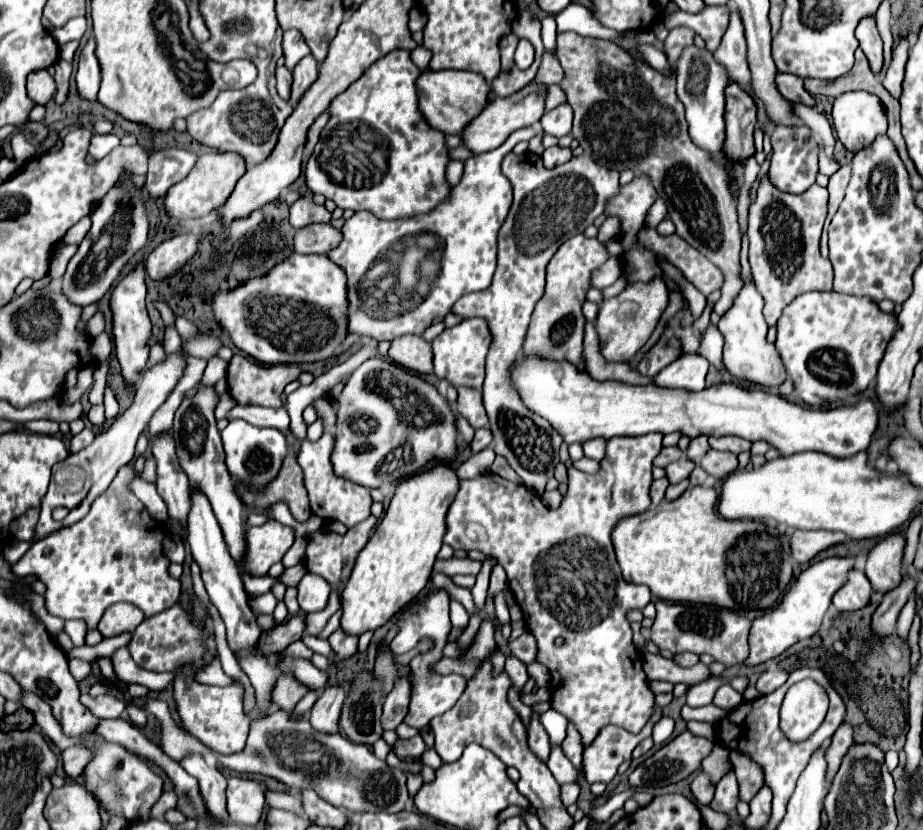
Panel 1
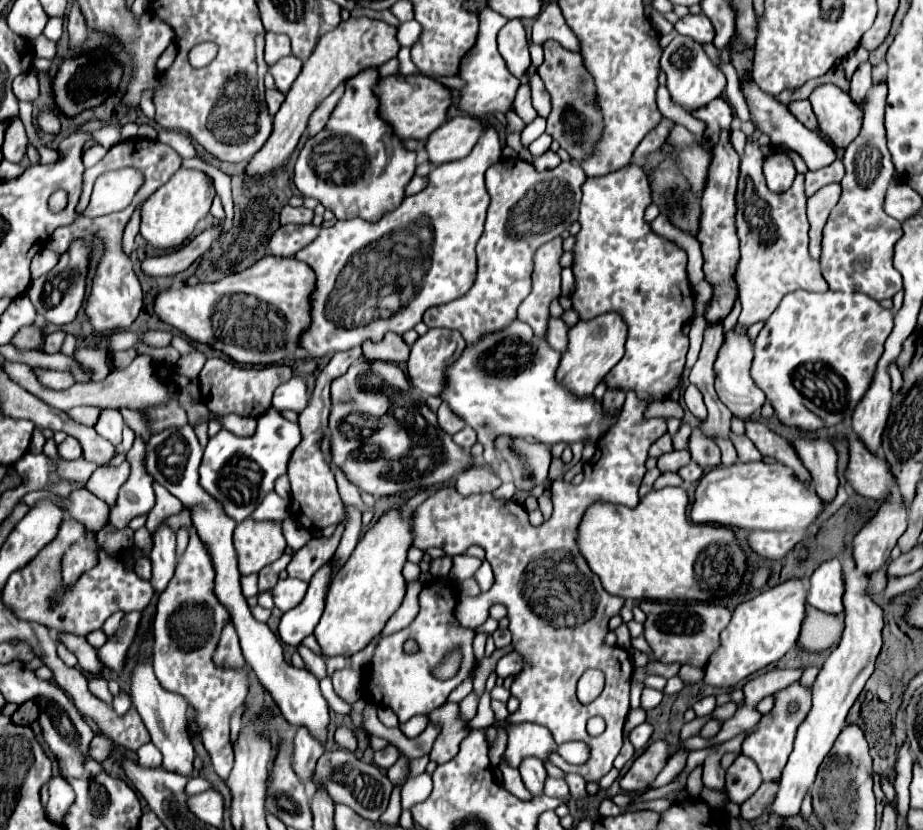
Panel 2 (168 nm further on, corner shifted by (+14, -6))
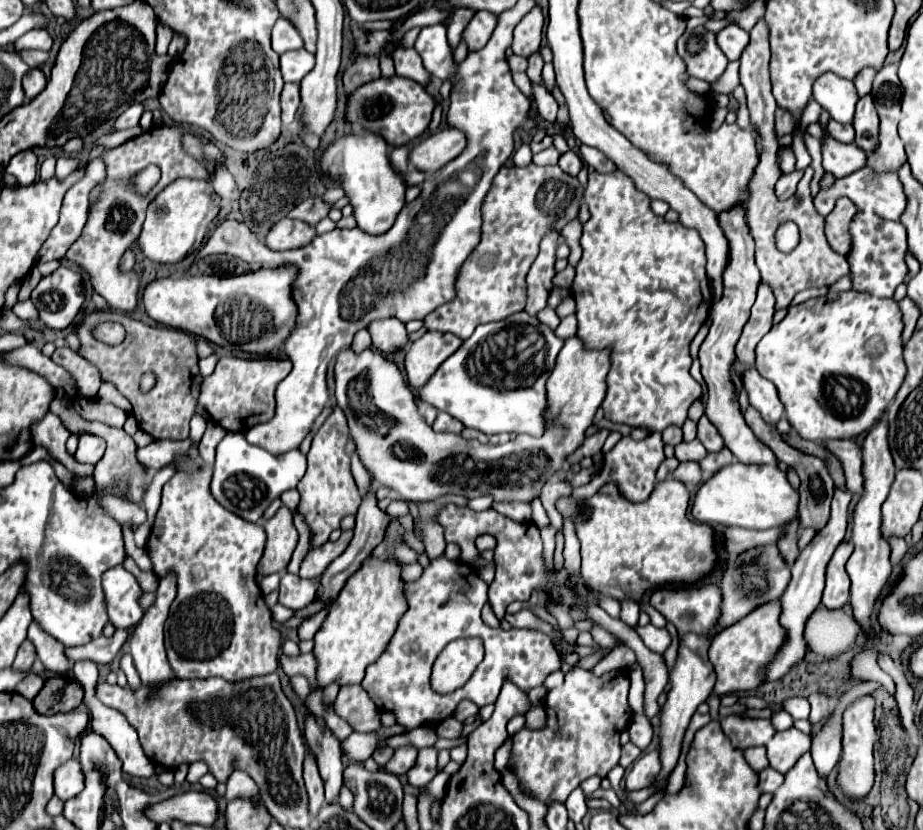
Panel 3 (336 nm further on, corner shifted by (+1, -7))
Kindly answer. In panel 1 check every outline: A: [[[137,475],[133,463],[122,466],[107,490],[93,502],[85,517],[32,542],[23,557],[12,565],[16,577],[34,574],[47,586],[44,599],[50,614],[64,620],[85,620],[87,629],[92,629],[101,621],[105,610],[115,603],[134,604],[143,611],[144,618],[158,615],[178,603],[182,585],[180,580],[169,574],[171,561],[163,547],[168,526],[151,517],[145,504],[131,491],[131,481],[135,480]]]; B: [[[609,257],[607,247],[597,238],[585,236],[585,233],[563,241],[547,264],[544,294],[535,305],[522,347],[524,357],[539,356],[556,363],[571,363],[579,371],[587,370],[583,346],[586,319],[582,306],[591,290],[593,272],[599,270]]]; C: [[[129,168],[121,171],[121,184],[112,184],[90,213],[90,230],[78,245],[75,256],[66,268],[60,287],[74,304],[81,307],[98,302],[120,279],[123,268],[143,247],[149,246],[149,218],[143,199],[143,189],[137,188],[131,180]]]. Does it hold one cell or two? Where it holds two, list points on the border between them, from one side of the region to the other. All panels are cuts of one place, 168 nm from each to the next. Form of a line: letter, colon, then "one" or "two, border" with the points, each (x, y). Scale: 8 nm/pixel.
A: one
B: one
C: one

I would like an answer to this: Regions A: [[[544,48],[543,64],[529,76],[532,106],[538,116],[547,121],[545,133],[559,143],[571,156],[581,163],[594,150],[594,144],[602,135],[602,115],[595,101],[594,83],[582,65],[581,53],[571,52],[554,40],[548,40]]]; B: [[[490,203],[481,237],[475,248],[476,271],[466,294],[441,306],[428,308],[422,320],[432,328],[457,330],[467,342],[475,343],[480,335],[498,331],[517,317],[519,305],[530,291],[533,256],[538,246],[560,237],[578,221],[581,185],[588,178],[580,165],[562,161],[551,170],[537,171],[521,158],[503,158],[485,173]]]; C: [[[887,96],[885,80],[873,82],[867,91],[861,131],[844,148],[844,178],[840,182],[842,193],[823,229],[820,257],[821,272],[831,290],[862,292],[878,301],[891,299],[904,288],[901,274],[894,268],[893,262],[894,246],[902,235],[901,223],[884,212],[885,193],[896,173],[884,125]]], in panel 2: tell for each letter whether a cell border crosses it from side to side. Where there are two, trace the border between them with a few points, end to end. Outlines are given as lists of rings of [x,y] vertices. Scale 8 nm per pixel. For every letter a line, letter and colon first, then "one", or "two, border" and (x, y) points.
A: two, border (536, 72), (549, 94), (549, 113), (546, 118)
B: one
C: one

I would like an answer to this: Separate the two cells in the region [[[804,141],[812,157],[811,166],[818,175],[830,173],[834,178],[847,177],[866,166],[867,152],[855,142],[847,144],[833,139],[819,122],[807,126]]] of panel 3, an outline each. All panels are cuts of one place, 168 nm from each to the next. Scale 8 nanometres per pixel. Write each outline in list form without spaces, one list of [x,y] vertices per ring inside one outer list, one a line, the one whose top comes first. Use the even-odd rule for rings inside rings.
[[[819,122],[808,125],[807,134],[821,143],[822,168],[825,173],[834,175],[834,178],[847,177],[866,166],[867,152],[860,149],[855,142],[847,144],[833,139]]]
[[[809,134],[804,135],[804,141],[810,156],[812,157],[812,168],[816,169],[818,175],[825,176],[824,168],[822,168],[822,157],[821,157],[821,143],[815,137],[811,137]]]

